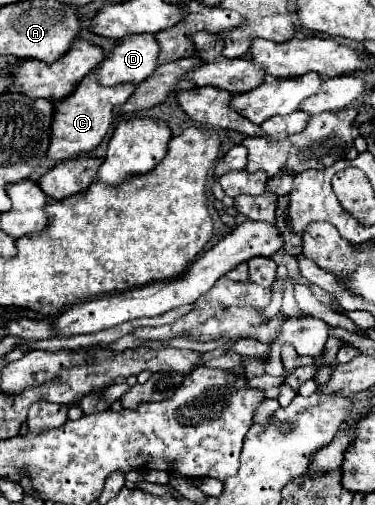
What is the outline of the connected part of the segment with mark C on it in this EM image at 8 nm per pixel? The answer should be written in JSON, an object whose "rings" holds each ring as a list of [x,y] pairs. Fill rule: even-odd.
{"rings":[[[90,73],[82,79],[82,83],[70,93],[70,97],[62,101],[54,101],[54,123],[50,125],[50,149],[46,151],[46,157],[52,161],[64,161],[74,159],[78,155],[84,155],[98,147],[98,143],[108,133],[108,127],[114,119],[114,107],[124,105],[126,99],[132,95],[134,85],[122,83],[116,87],[104,87],[96,81],[96,75]]]}

